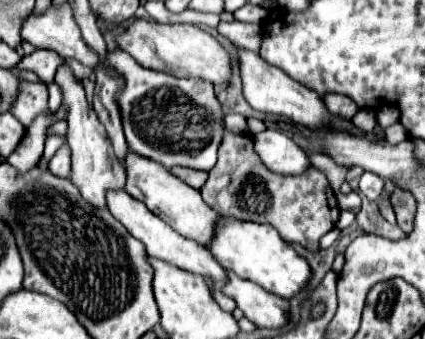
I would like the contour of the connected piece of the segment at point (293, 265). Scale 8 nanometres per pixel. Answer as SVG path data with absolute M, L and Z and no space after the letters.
M227 216L219 218L219 226L215 226L209 252L225 270L233 270L241 278L249 278L251 282L281 298L295 296L311 278L311 268L305 258L301 258L287 242L283 242L271 224L245 222Z

